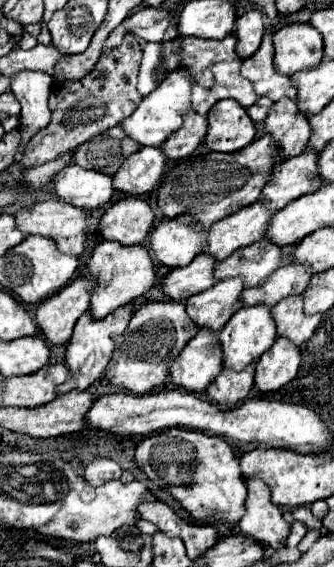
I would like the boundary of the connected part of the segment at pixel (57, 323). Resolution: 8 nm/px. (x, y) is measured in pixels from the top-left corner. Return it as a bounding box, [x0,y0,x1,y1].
[37,279,91,345]

